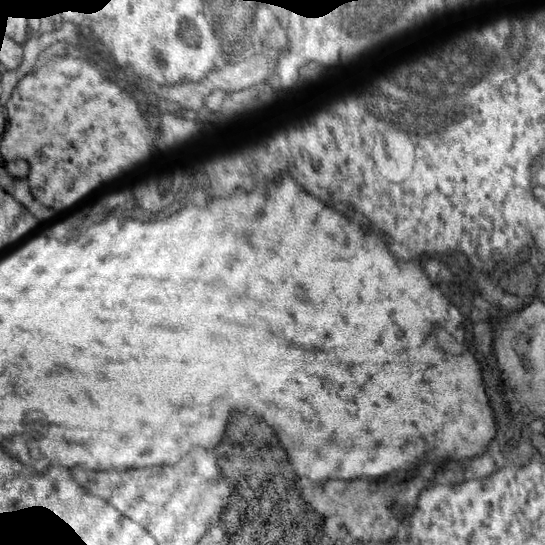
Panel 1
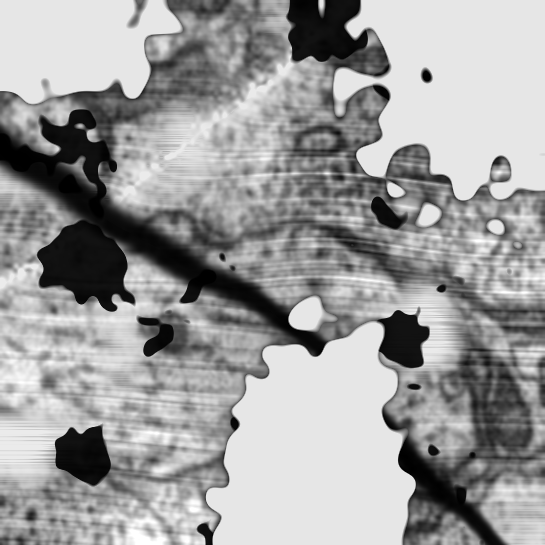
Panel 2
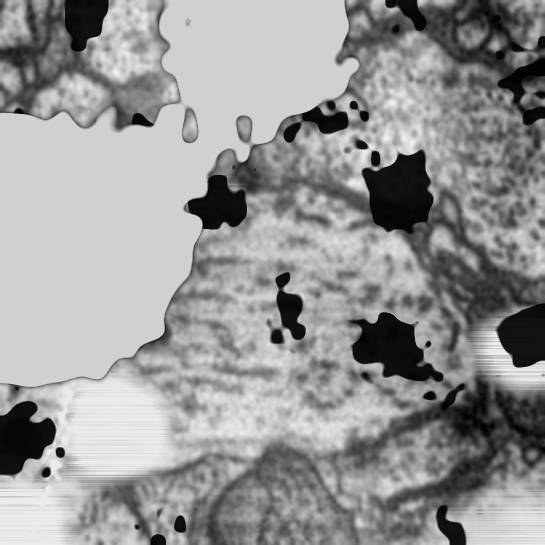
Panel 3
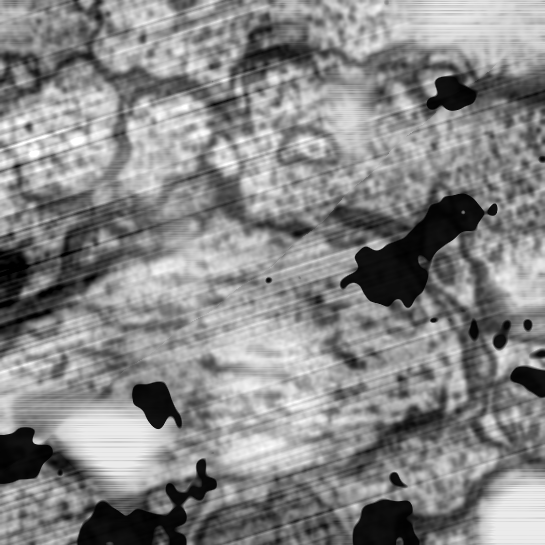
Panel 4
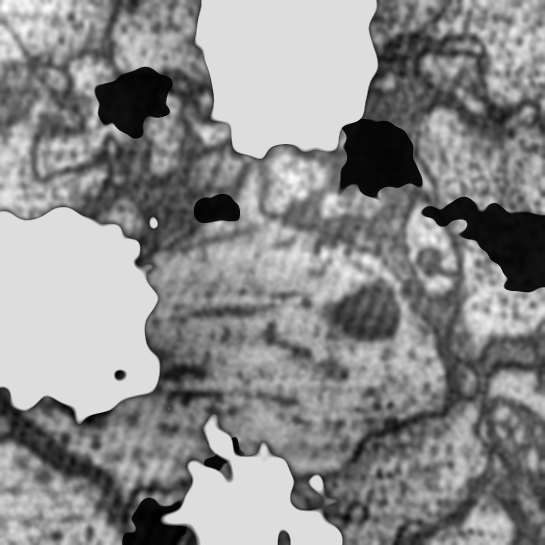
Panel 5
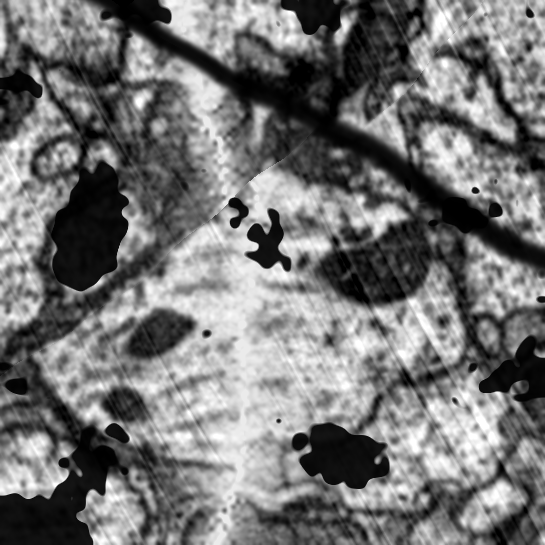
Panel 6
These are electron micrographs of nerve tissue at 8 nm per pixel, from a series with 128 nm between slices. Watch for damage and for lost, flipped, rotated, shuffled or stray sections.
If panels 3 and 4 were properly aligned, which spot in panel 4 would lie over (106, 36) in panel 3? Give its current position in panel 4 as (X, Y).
(105, 19)

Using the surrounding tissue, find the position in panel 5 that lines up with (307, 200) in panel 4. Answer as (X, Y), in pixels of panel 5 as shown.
(321, 189)

